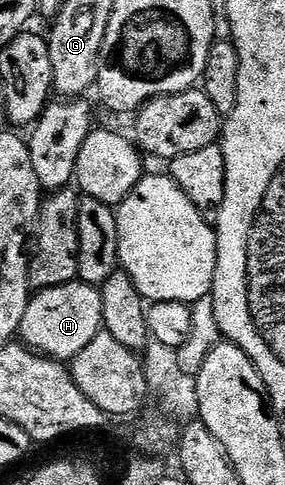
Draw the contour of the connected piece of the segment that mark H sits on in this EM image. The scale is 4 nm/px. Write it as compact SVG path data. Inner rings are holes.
M83 281L59 284L59 288L38 290L23 312L19 338L30 350L44 354L54 360L72 360L76 354L83 352L97 334L102 333L103 300L100 289L88 286Z

